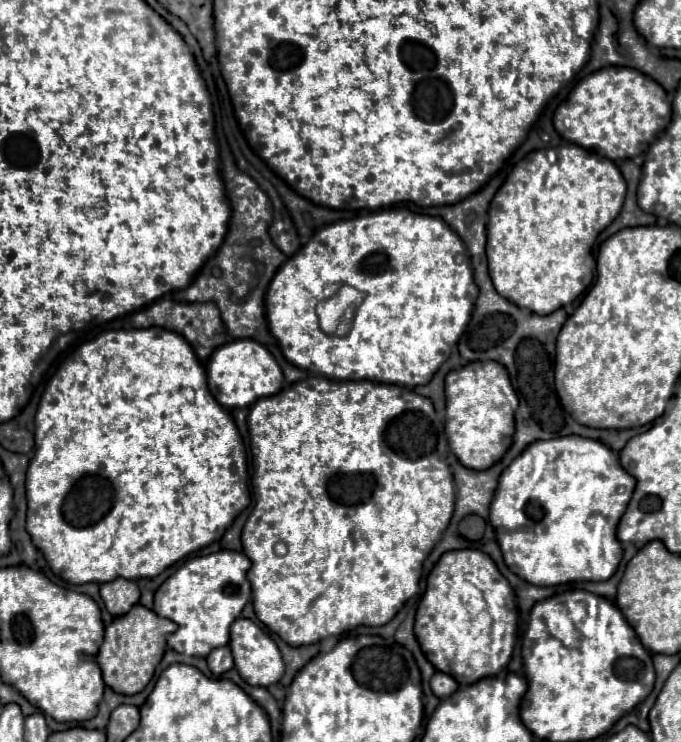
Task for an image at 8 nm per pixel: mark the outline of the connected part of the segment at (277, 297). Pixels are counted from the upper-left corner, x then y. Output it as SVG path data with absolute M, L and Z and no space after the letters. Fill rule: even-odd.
M404 206L370 211L355 219L327 224L275 273L265 297L271 333L277 337L287 361L329 379L371 379L405 387L427 385L465 331L473 303L479 295L469 263L461 257L465 257L461 239L439 217L419 215ZM341 285L351 285L365 293L365 299L355 313L353 327L345 337L321 331L315 313L317 303L333 297Z

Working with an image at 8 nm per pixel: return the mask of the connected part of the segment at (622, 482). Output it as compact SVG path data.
M579 435L535 441L501 473L489 523L495 527L505 563L527 583L549 587L571 581L605 581L615 573L623 557L617 525L633 489L635 479L619 467L619 455L601 441Z

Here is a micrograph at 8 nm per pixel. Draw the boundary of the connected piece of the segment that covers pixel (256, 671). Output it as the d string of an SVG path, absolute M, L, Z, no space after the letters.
M243 617L235 619L235 623L231 625L231 641L229 641L229 647L233 651L233 659L235 659L235 667L237 667L239 675L249 685L267 687L267 685L273 685L273 683L277 683L281 679L281 675L285 671L285 663L283 663L283 657L281 657L279 647L251 619L243 619Z

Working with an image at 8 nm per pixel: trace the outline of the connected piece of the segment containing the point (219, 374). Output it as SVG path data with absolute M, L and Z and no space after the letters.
M233 339L215 349L215 355L211 355L207 365L207 377L211 393L227 409L253 405L261 397L279 393L283 385L283 373L275 357L255 339Z

